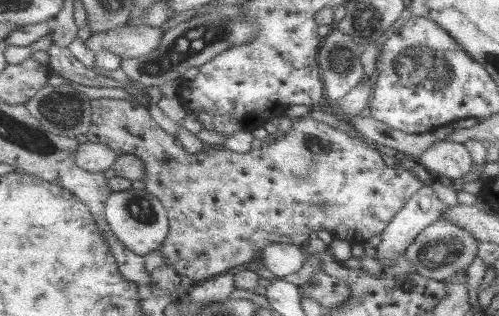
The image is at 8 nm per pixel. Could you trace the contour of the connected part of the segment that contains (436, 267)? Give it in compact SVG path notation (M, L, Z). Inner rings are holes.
M442 219L425 226L423 230L412 240L412 243L405 249L404 257L410 268L423 278L441 280L451 278L459 271L463 272L477 256L478 241L471 236L468 230L463 230Z

